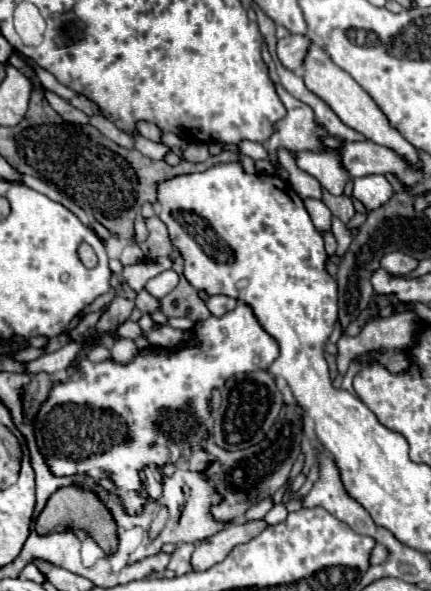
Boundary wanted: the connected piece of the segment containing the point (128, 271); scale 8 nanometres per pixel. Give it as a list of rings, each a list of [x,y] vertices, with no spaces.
[[[164,256],[164,258],[158,258],[156,262],[140,262],[138,266],[124,266],[122,278],[132,290],[140,292],[150,278],[158,276],[160,272],[164,272],[168,268],[172,268],[172,260],[168,256]]]

